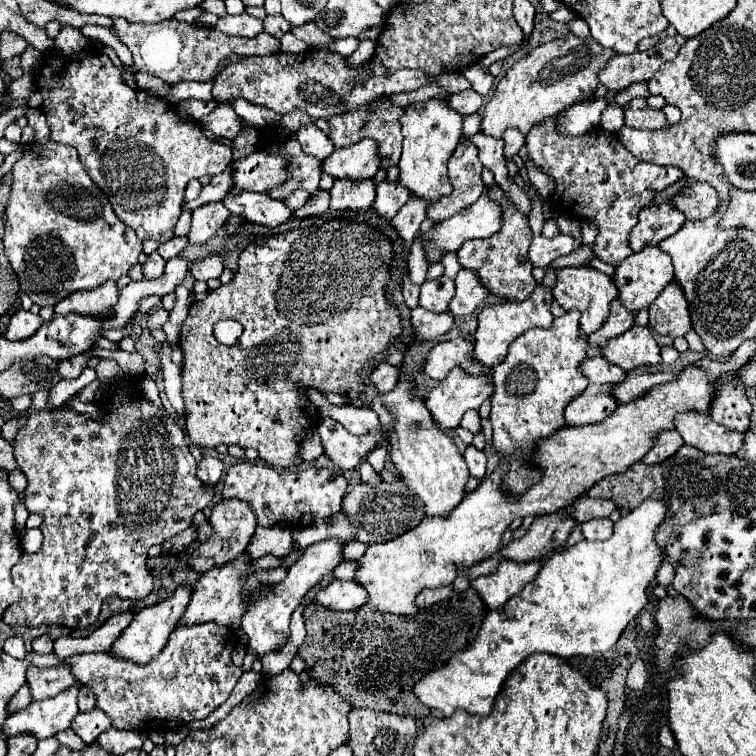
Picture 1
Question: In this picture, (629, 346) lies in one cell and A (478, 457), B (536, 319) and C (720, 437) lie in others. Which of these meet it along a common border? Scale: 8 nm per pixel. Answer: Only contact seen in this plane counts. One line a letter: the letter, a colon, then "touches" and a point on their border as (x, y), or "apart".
A: apart
B: apart
C: apart

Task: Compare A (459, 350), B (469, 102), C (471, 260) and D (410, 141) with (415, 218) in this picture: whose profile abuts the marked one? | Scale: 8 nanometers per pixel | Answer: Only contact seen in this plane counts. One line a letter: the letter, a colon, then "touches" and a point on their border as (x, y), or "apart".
A: apart
B: apart
C: apart
D: touches (419, 197)

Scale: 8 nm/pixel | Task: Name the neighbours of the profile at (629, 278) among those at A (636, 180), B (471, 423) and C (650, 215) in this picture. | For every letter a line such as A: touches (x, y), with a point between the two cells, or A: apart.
A: touches (625, 258)
B: apart
C: touches (646, 246)

